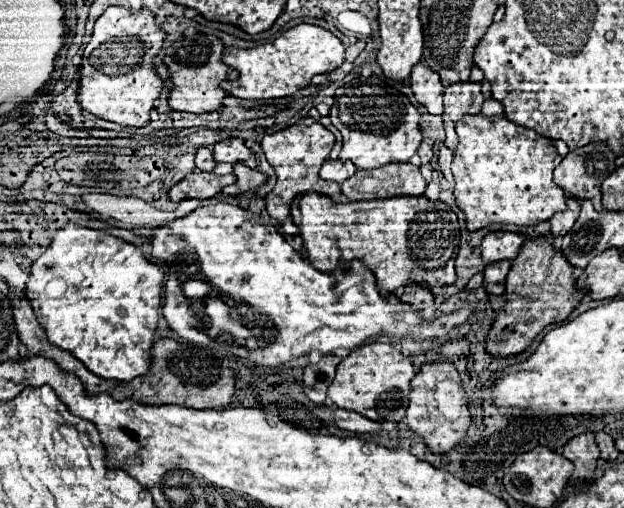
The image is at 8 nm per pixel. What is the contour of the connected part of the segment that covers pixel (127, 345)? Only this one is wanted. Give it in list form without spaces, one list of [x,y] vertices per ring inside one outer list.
[[[70,223],[58,229],[44,255],[32,263],[30,279],[26,283],[26,297],[30,299],[34,313],[52,345],[70,351],[98,377],[130,381],[138,375],[144,375],[150,365],[148,351],[154,343],[162,283],[162,267],[148,261],[138,247],[104,231]]]

